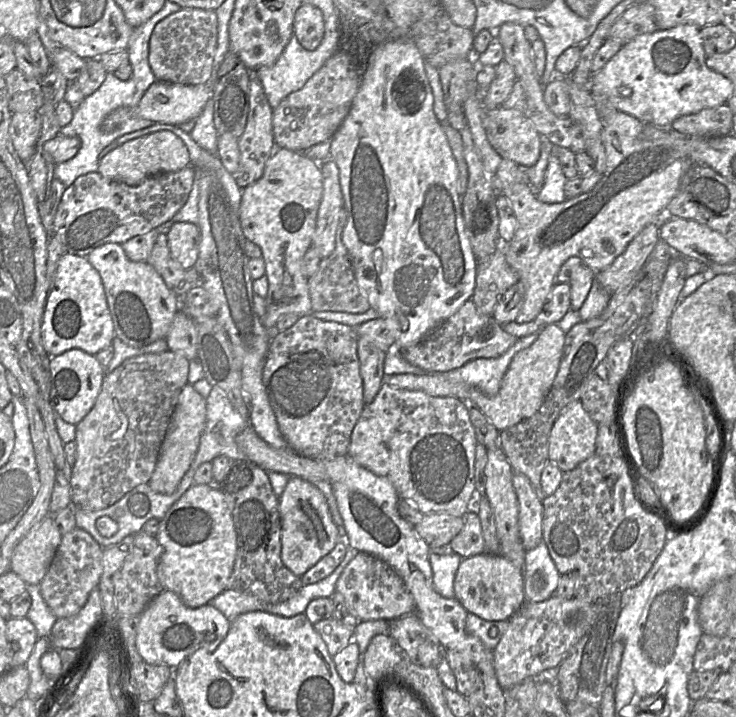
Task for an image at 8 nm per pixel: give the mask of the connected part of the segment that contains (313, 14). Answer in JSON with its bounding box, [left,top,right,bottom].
[294,4,324,50]

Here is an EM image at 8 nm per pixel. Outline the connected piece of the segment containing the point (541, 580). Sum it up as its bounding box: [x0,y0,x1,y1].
[523,541,560,602]

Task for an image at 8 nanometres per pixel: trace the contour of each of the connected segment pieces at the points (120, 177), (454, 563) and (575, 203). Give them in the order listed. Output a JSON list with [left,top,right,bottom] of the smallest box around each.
[[97,130,191,186],[429,552,462,598],[499,110,694,323]]

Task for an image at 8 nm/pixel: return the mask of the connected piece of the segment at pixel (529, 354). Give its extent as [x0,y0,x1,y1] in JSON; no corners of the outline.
[383,323,565,431]

